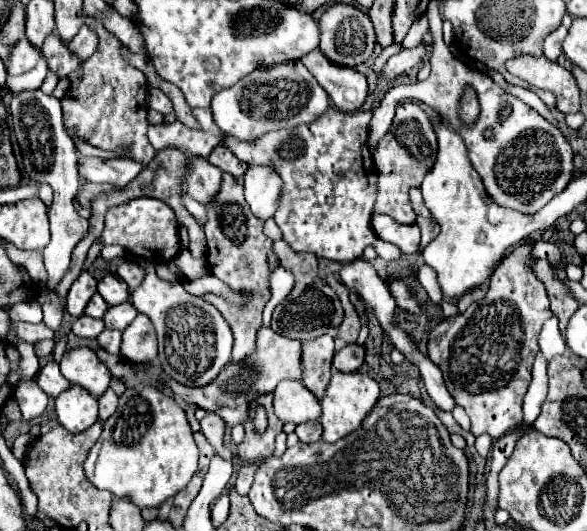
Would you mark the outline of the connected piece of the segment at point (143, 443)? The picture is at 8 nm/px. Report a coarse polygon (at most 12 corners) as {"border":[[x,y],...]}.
{"border":[[127,387],[85,459],[97,489],[159,507],[197,471],[185,411]]}

